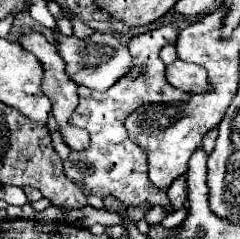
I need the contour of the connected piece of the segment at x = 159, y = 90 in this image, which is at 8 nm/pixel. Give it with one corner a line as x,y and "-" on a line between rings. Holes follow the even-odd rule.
171,25
155,29
155,31
147,31
143,35
135,35
127,45
131,49
133,61
141,61
141,73
137,67
131,69
131,73
121,77
107,91
85,89
83,85
79,87
79,105
77,105
71,121
73,121
73,125
89,131
91,145
83,153
73,151
63,161
65,175
71,177
73,183
85,183
91,189
91,193
95,193
99,197
105,197
105,193
109,193
109,195
117,197
119,201
123,201
127,207
151,203
151,205
163,205
169,211
173,211
169,205
167,193
163,189
149,185
145,151
139,149
139,145
135,145
133,141
129,141
123,121
133,109
137,109
143,103
171,103
171,101
189,101
191,99
189,91
181,91
181,89
175,89
173,85
169,85
169,81
165,77
165,65
159,59
159,49
167,43
175,43
175,39
177,39
177,29
-
75,161
85,161
85,163
89,163
89,167
81,169
81,167
77,167

